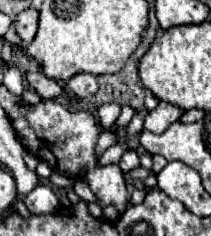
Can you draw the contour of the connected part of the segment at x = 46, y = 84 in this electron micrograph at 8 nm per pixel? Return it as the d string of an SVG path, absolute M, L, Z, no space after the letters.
M28 72L26 74L28 86L34 88L42 98L58 98L64 94L64 84L58 80L52 80L48 76L44 76L42 72Z

